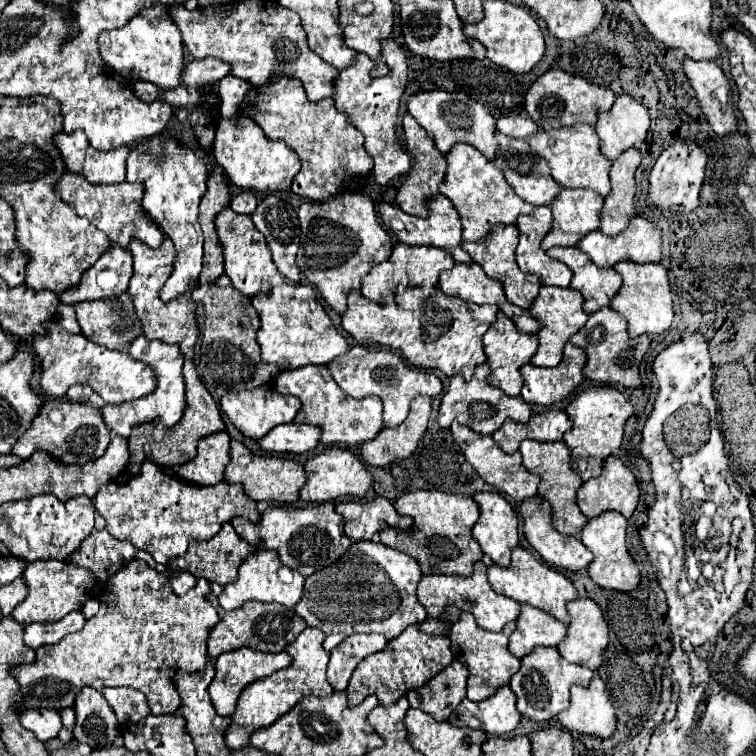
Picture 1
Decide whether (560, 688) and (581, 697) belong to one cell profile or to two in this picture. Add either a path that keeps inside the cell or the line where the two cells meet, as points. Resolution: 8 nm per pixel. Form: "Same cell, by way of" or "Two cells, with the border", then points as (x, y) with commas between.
Two cells, with the border (556, 719), (557, 715), (569, 706), (571, 687), (573, 685), (589, 686), (594, 672)

